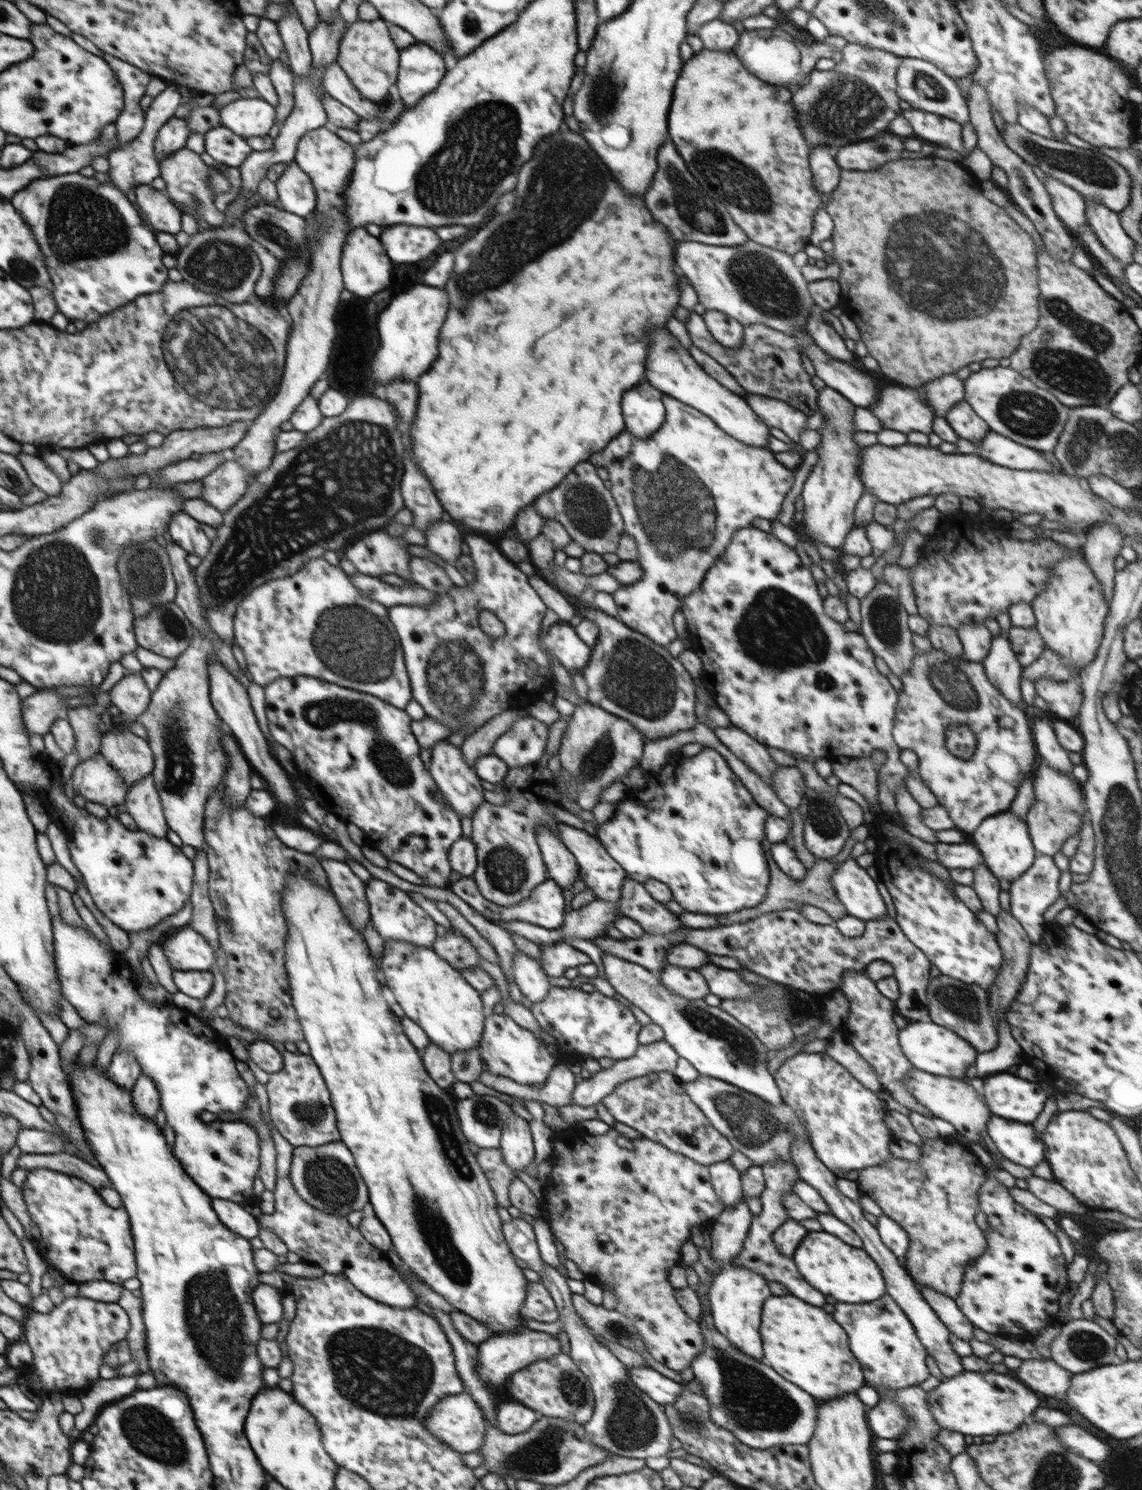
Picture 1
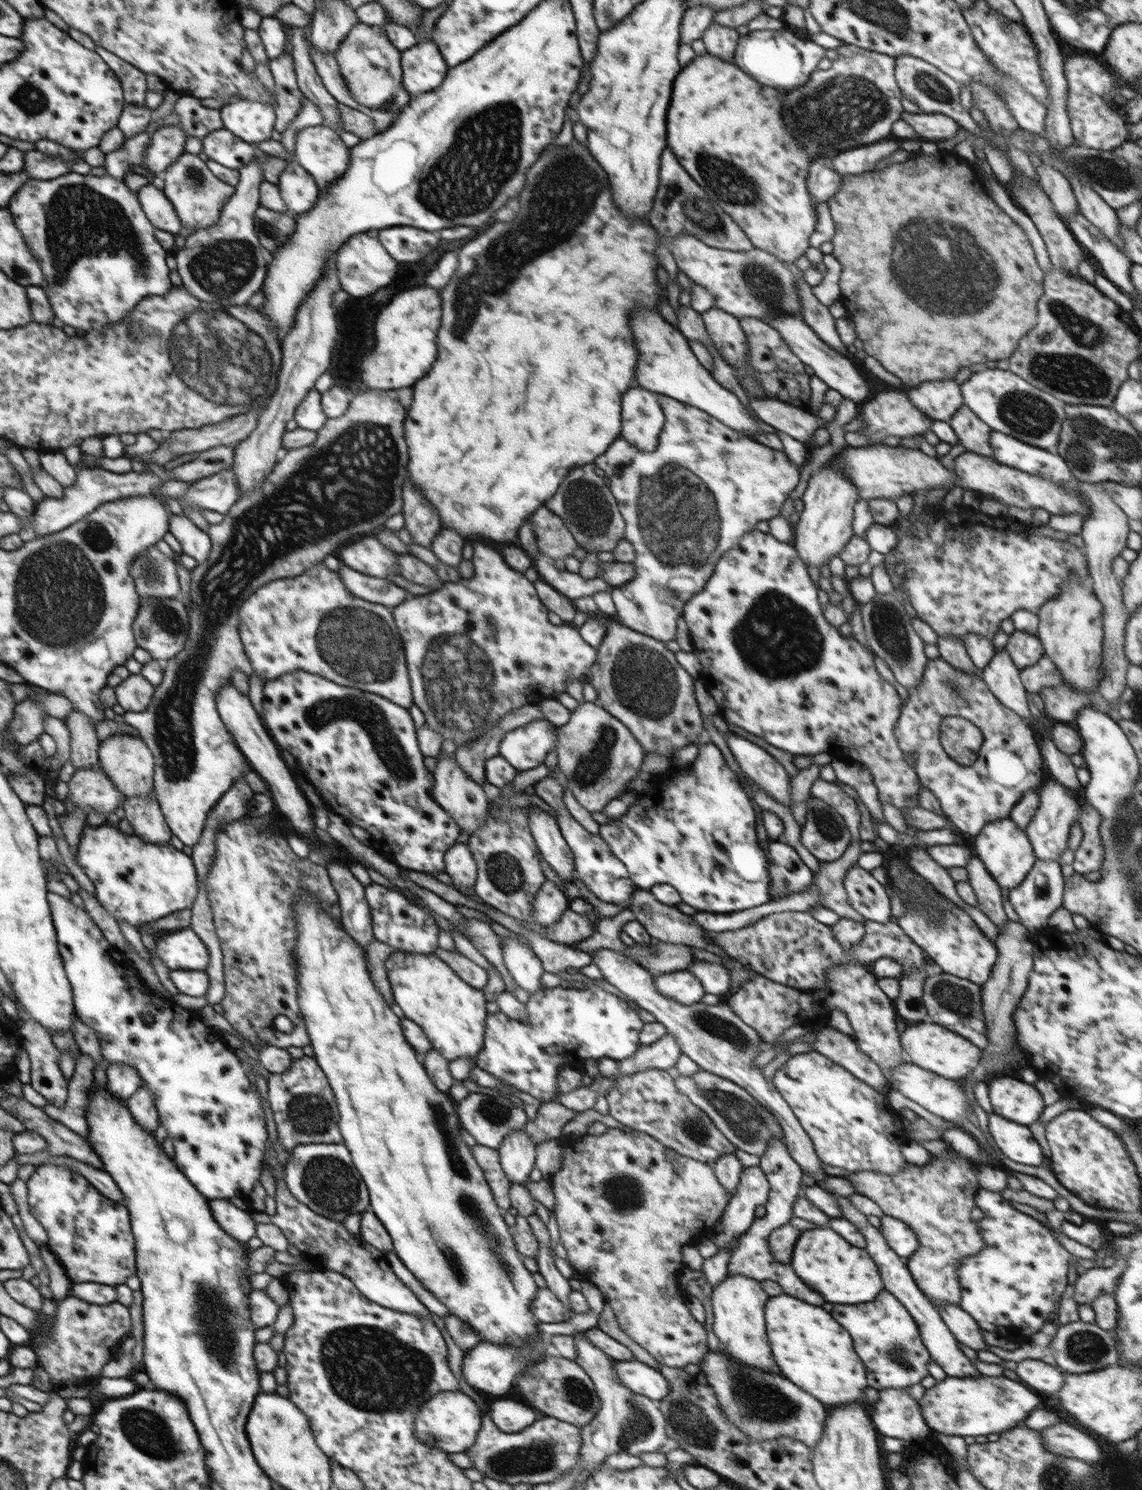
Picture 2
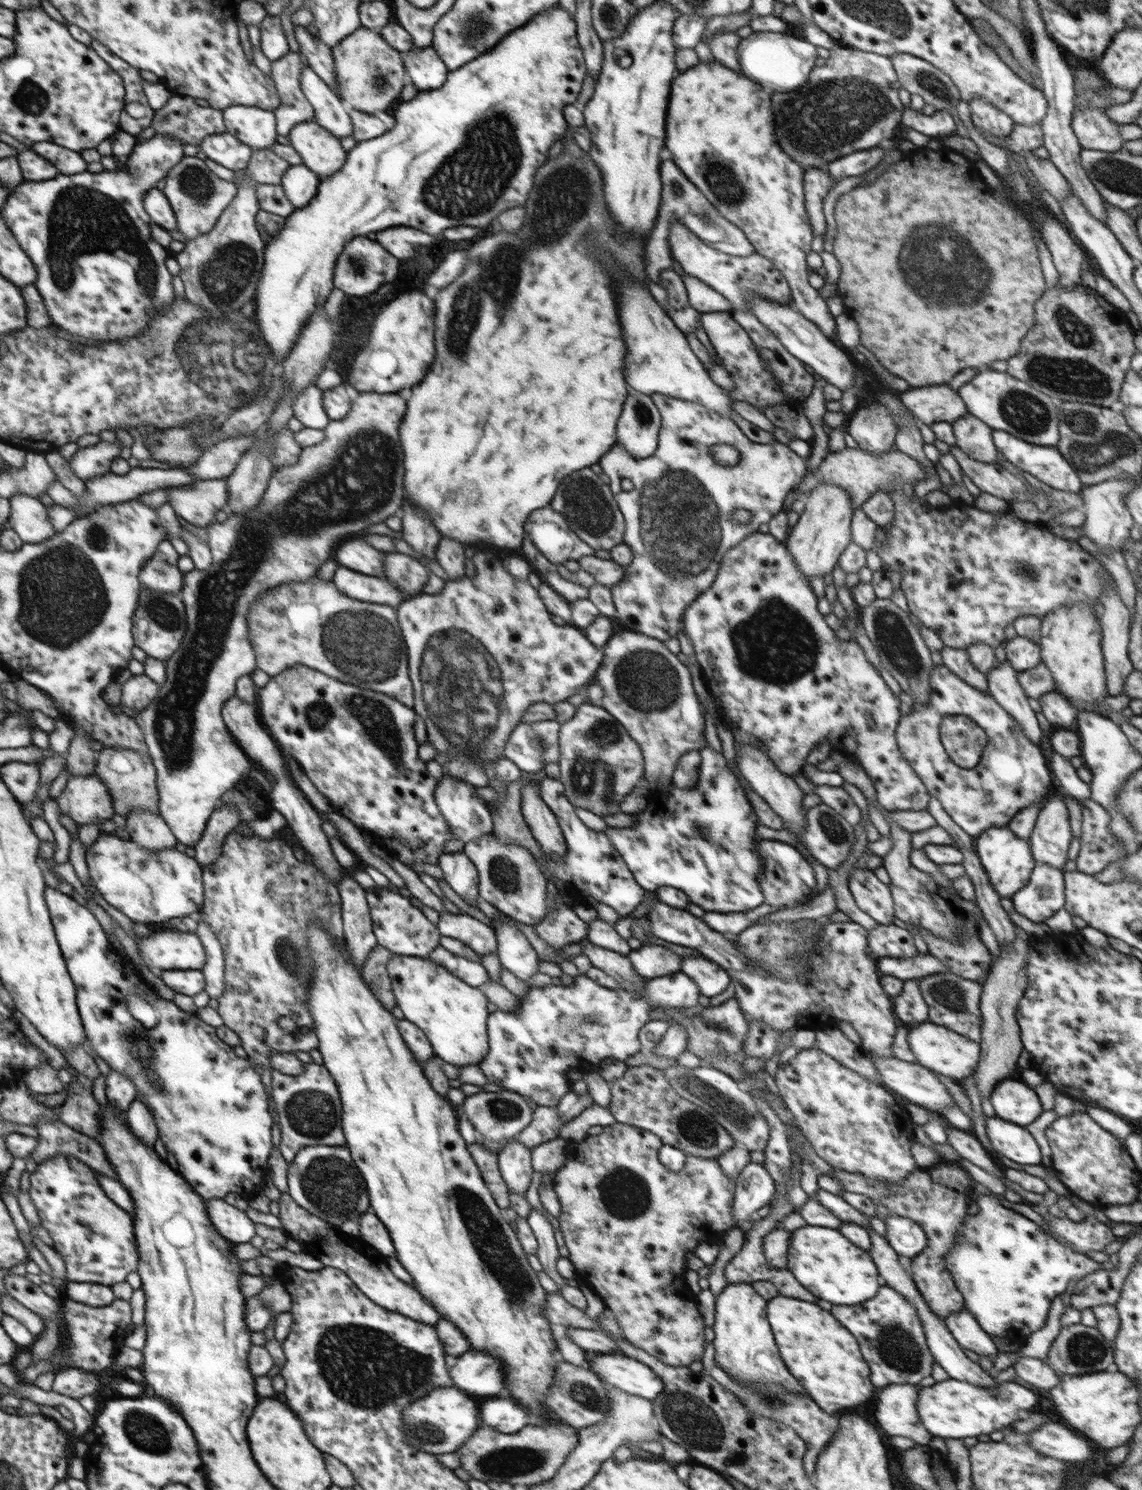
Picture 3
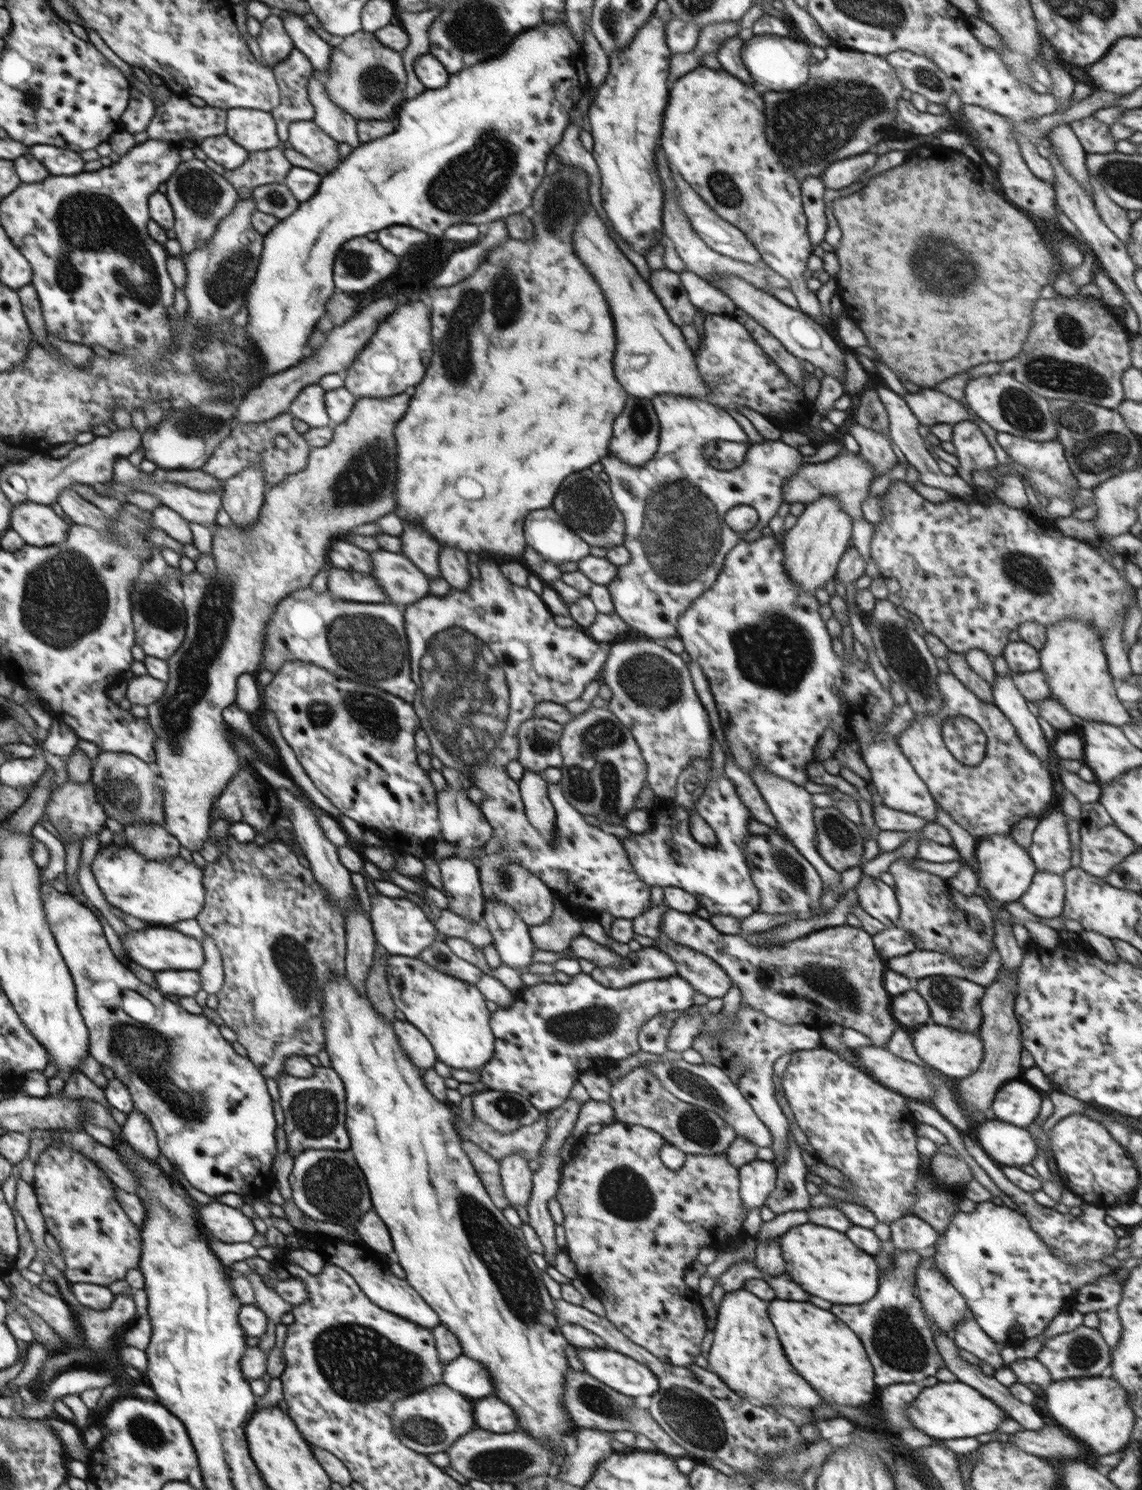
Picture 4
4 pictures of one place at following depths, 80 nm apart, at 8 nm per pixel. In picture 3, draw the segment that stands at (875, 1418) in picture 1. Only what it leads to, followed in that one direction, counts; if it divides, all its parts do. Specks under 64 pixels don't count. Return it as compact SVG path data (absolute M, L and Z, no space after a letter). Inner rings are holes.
M900 1384L888 1385L884 1389L876 1391L873 1398L874 1416L876 1416L877 1425L890 1437L902 1436L912 1439L917 1445L929 1445L933 1435L918 1420L918 1410L916 1410L919 1392L916 1392L914 1385Z

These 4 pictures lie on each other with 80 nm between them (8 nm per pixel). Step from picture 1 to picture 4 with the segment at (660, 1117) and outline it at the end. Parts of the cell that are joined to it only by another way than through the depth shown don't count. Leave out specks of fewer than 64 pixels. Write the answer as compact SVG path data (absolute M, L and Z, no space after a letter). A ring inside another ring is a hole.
M635 1067L632 1071L611 1083L609 1103L615 1112L615 1120L625 1124L642 1125L661 1134L670 1145L686 1154L724 1153L736 1140L736 1130L715 1112L682 1102L670 1094L647 1068Z

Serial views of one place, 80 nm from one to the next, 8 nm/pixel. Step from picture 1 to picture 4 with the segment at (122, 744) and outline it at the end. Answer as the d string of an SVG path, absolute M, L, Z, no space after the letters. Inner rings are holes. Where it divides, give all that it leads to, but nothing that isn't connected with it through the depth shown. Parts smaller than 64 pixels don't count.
M100 751L97 756L98 763L92 767L91 783L96 791L97 801L105 810L105 815L118 820L124 827L133 822L153 822L153 824L165 825L165 812L163 809L163 790L158 787L158 775L148 765L148 762L140 760L132 754L120 752Z

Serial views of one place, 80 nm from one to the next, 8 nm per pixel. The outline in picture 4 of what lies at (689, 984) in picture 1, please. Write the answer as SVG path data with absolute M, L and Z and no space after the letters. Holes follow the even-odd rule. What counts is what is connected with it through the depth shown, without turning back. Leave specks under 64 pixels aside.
M586 973L571 976L567 984L542 982L525 986L522 996L518 998L520 1004L514 1010L516 1018L522 1020L522 1026L518 1026L518 1020L506 1020L505 1008L498 1008L491 1013L490 1030L495 1036L495 1053L479 1070L480 1080L489 1090L521 1094L539 1111L552 1111L569 1097L571 1088L579 1082L582 1073L609 1068L618 1060L639 1052L641 1048L638 1037L641 1027L660 1012L690 1008L694 1004L694 991L688 981L677 974L668 978L637 982L621 989L602 986Z

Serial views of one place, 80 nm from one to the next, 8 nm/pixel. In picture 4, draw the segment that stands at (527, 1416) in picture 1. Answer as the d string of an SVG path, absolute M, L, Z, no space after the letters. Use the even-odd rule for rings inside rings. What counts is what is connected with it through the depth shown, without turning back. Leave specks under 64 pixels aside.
M496 1396L473 1401L474 1420L476 1428L495 1434L506 1434L522 1431L518 1425L517 1416L508 1404Z

